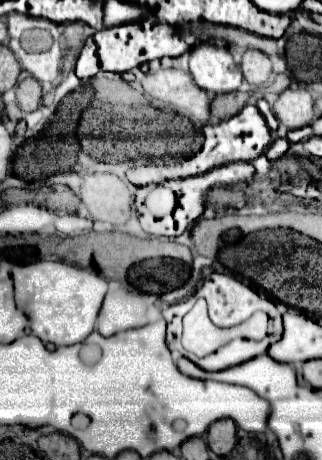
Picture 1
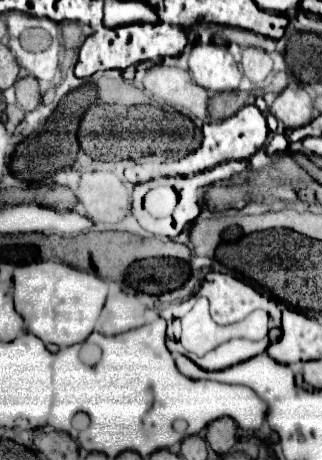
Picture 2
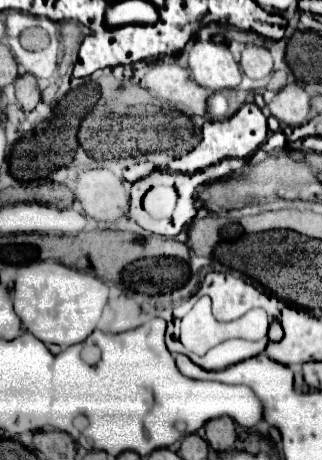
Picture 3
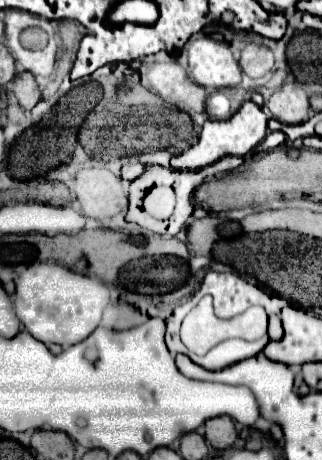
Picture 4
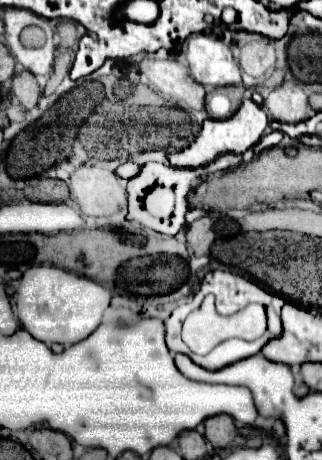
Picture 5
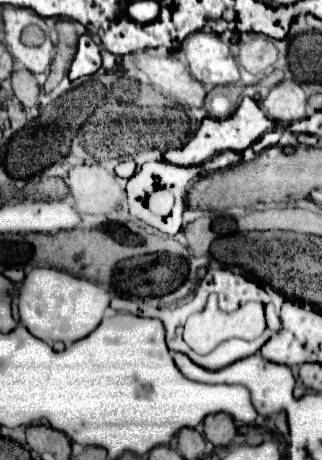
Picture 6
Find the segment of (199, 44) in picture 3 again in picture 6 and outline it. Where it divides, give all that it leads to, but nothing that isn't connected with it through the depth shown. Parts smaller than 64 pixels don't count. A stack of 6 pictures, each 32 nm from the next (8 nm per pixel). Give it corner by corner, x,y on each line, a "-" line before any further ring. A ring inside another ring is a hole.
208,28
194,32
182,42
182,48
192,76
202,84
222,86
240,80
236,60
216,32
208,32

